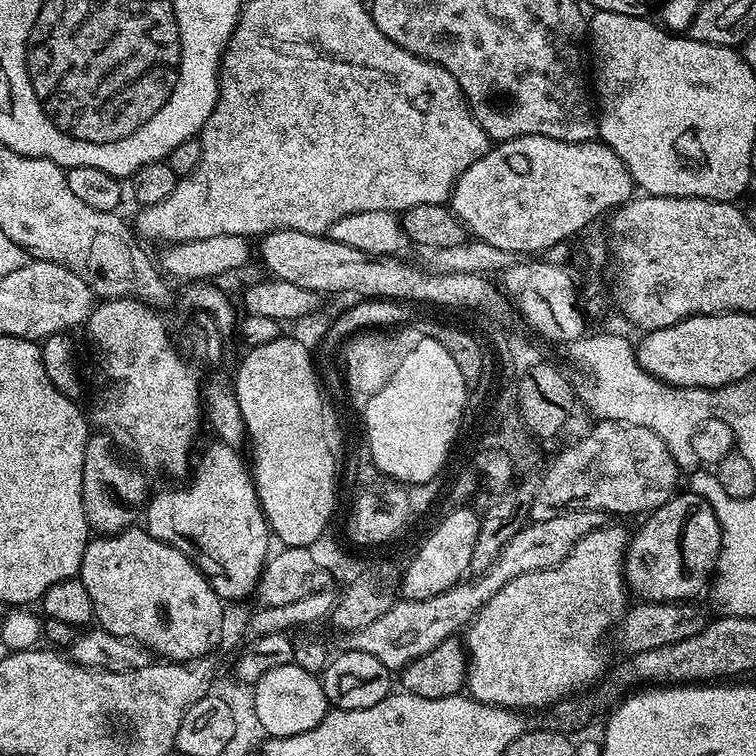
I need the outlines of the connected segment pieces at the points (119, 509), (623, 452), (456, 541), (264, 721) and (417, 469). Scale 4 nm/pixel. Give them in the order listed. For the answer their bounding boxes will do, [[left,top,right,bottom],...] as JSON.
[[82,434,149,536],[532,420,681,521],[402,506,480,600],[251,663,330,737],[362,338,460,484]]

